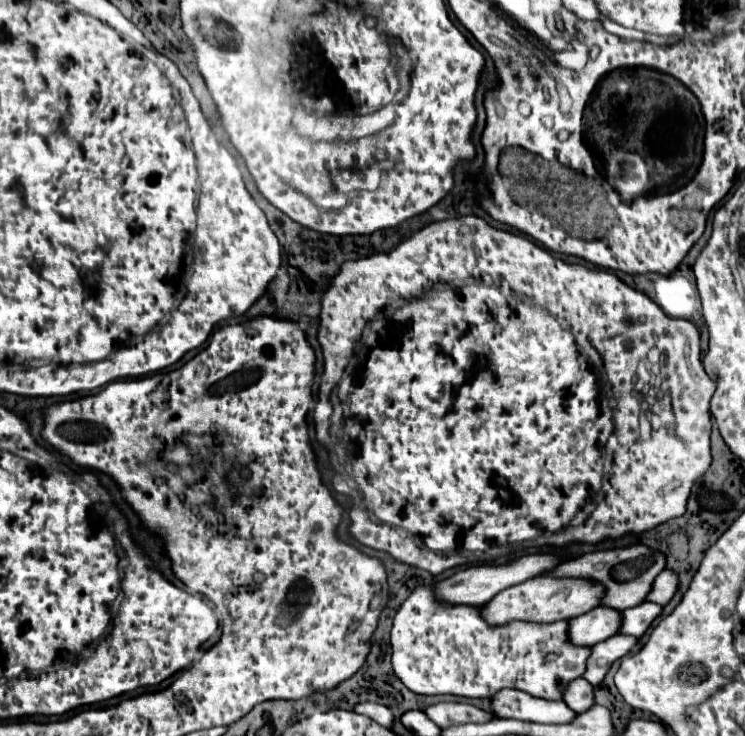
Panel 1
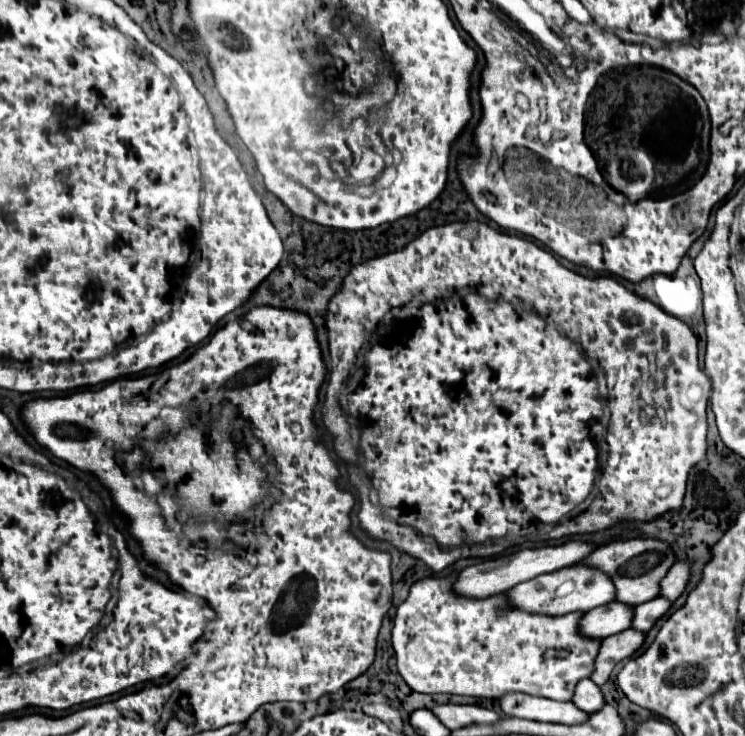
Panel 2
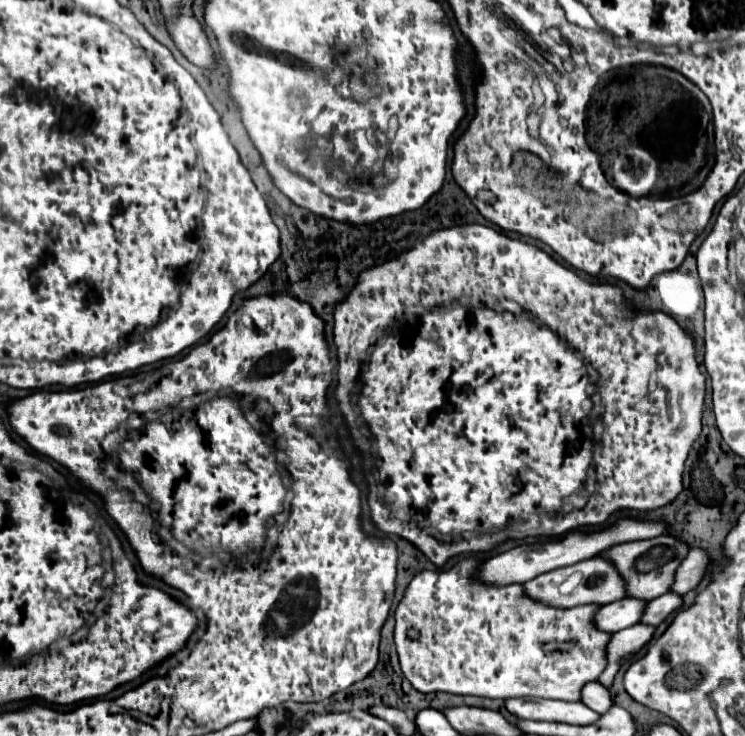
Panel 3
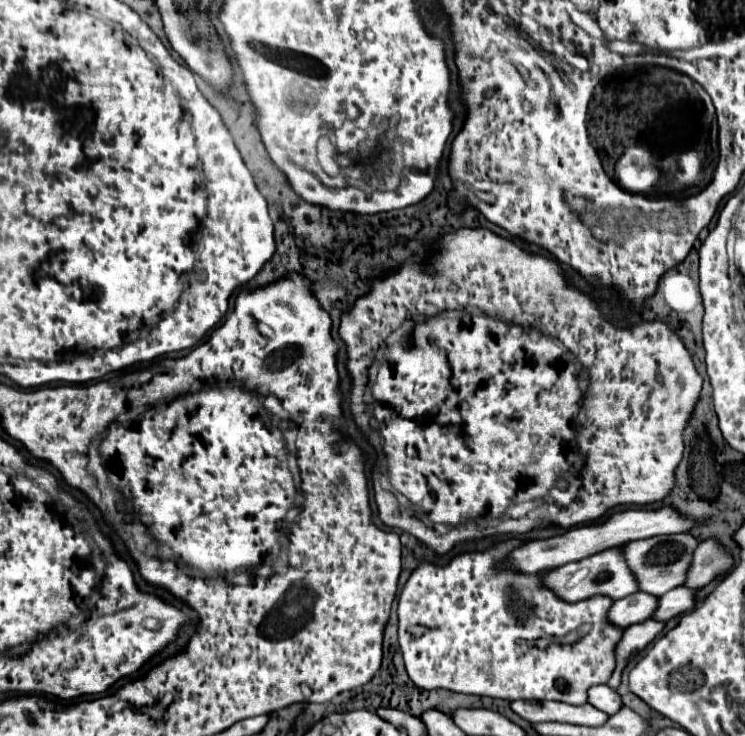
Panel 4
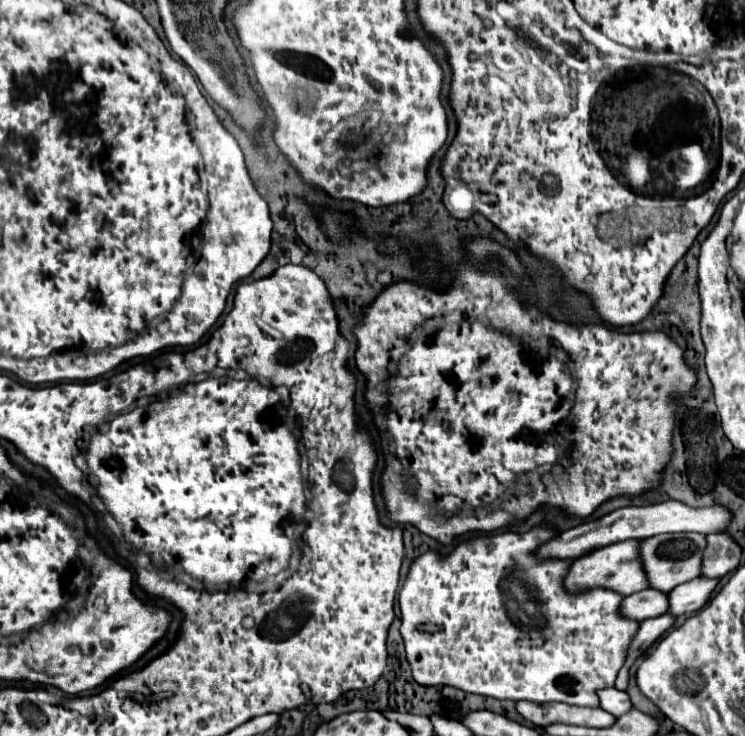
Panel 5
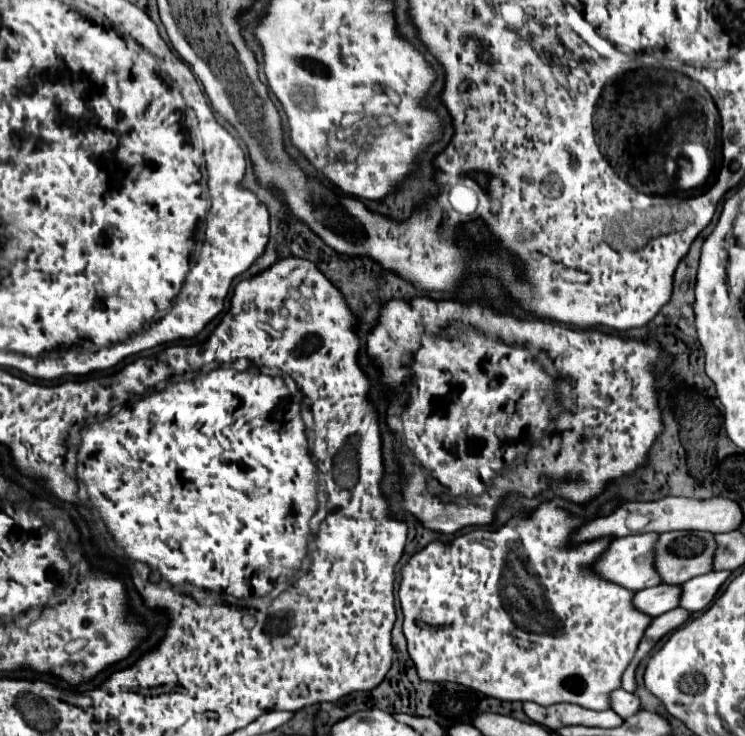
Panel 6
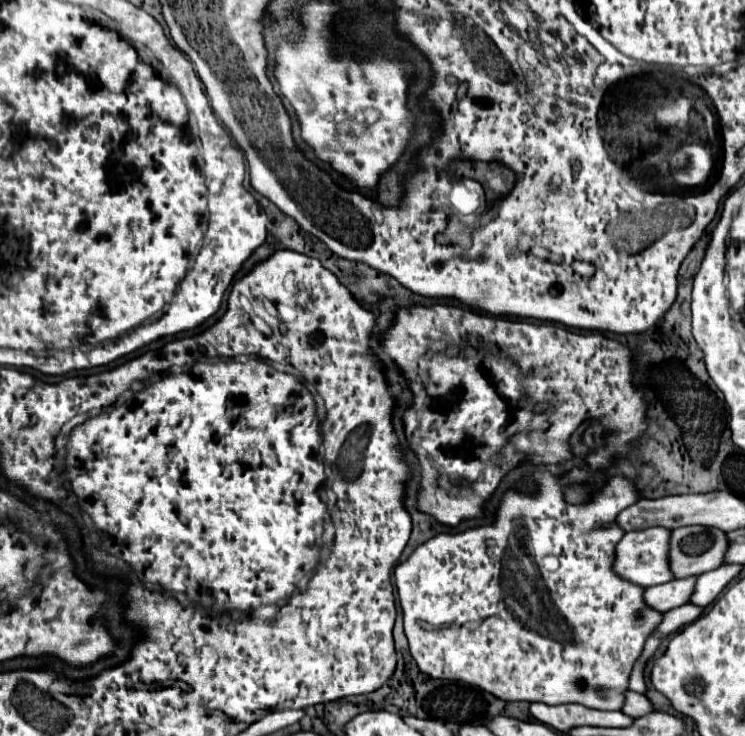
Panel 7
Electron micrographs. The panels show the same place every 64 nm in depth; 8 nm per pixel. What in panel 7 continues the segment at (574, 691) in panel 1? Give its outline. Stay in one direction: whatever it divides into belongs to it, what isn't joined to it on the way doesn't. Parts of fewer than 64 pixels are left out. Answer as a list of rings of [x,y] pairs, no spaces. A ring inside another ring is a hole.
[[[626,692],[626,702],[624,702],[624,708],[622,708],[624,714],[636,718],[636,716],[646,716],[650,710],[654,712],[654,706],[652,706],[652,702],[644,694]]]

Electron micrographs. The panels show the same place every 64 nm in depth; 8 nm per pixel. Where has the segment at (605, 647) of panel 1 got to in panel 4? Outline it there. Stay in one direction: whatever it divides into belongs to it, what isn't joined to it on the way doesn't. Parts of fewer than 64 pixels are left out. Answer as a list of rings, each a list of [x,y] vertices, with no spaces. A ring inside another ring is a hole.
[[[646,620],[640,624],[632,624],[630,628],[624,630],[624,636],[616,648],[616,670],[612,672],[612,678],[608,680],[610,688],[618,688],[620,686],[620,678],[622,678],[622,670],[628,664],[628,658],[634,652],[644,650],[666,626],[666,622],[658,622],[658,620]]]

